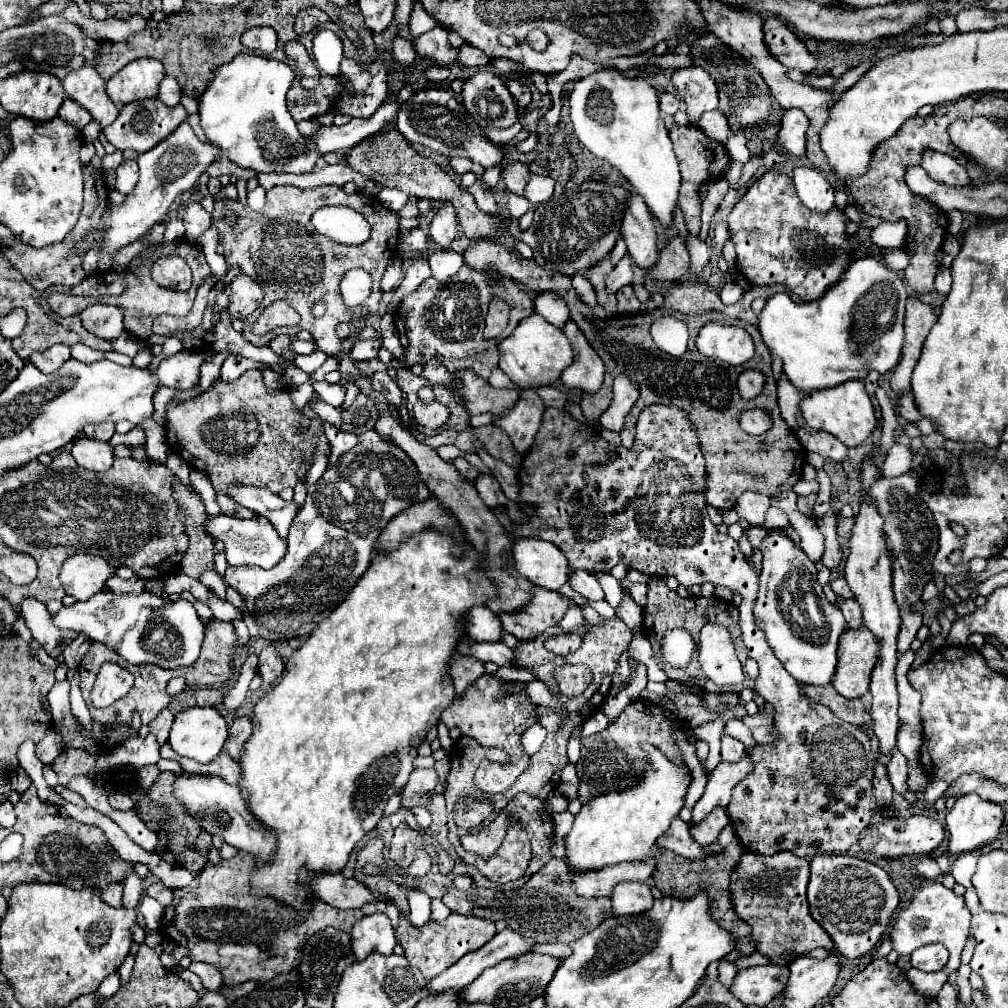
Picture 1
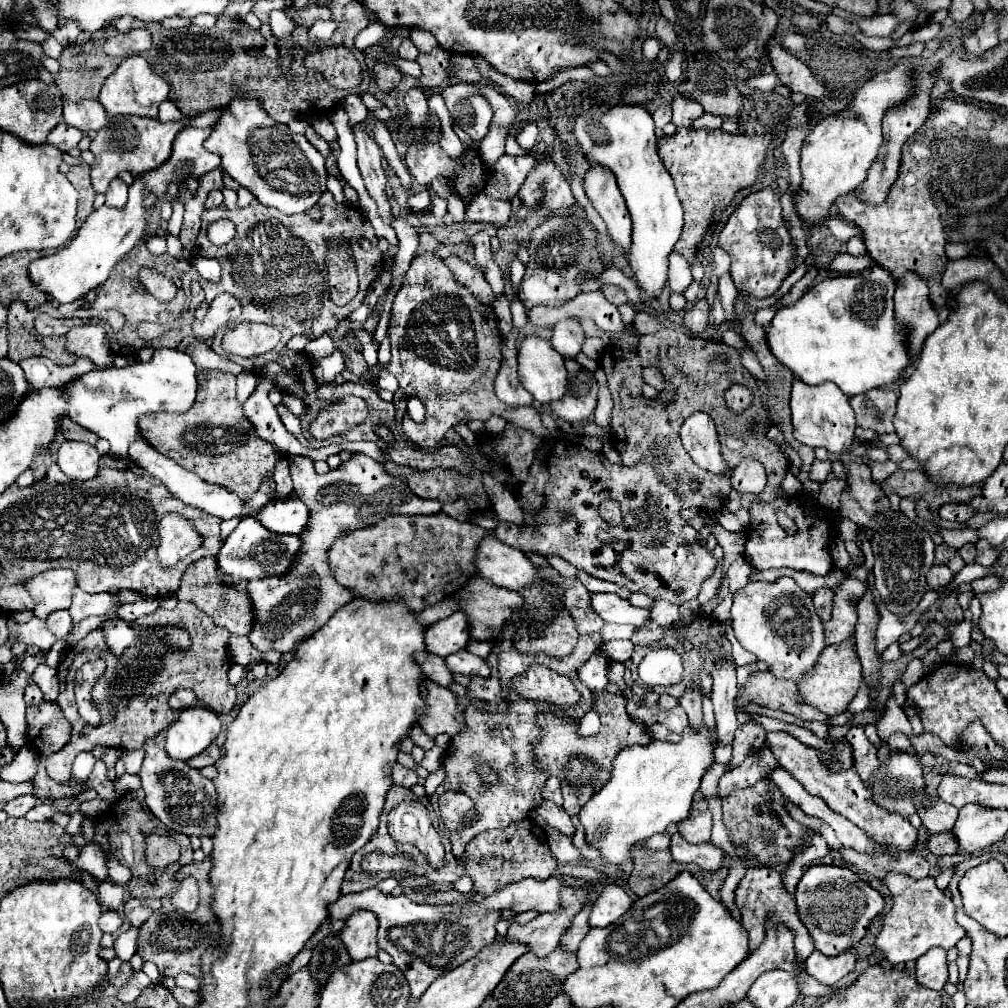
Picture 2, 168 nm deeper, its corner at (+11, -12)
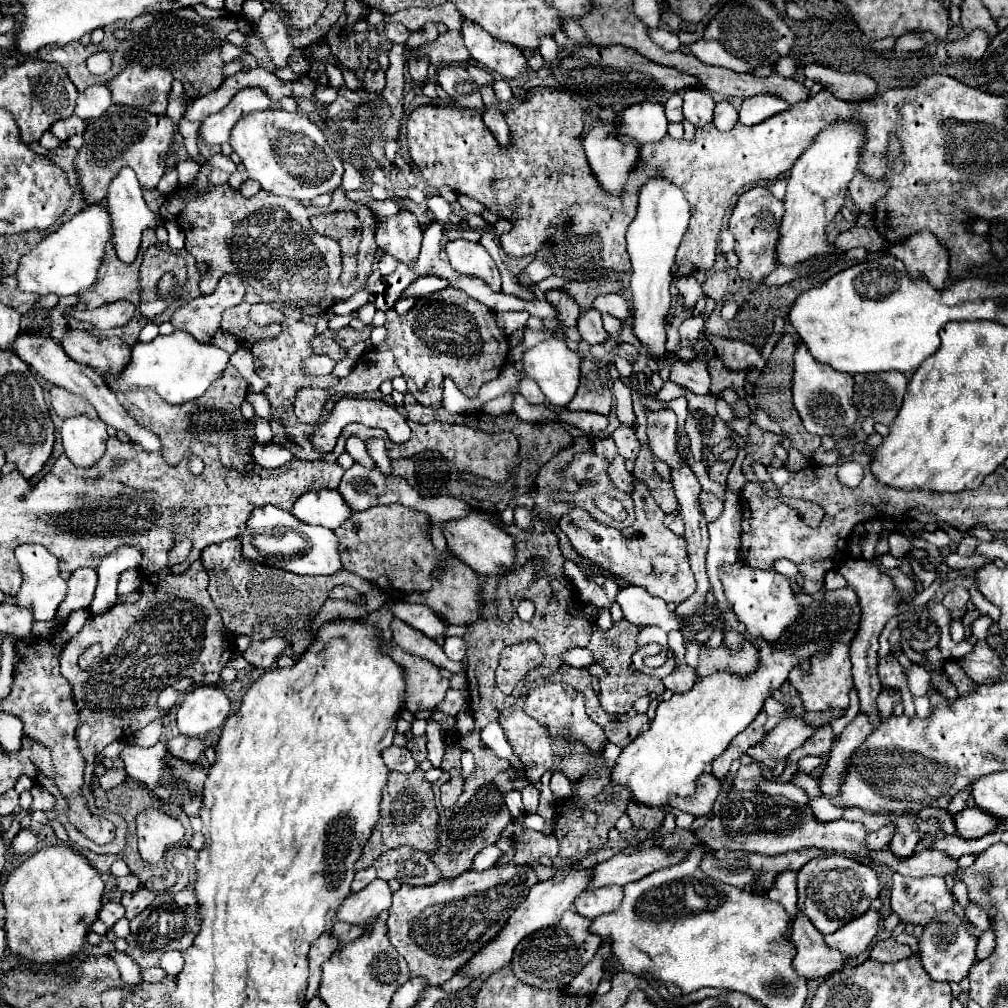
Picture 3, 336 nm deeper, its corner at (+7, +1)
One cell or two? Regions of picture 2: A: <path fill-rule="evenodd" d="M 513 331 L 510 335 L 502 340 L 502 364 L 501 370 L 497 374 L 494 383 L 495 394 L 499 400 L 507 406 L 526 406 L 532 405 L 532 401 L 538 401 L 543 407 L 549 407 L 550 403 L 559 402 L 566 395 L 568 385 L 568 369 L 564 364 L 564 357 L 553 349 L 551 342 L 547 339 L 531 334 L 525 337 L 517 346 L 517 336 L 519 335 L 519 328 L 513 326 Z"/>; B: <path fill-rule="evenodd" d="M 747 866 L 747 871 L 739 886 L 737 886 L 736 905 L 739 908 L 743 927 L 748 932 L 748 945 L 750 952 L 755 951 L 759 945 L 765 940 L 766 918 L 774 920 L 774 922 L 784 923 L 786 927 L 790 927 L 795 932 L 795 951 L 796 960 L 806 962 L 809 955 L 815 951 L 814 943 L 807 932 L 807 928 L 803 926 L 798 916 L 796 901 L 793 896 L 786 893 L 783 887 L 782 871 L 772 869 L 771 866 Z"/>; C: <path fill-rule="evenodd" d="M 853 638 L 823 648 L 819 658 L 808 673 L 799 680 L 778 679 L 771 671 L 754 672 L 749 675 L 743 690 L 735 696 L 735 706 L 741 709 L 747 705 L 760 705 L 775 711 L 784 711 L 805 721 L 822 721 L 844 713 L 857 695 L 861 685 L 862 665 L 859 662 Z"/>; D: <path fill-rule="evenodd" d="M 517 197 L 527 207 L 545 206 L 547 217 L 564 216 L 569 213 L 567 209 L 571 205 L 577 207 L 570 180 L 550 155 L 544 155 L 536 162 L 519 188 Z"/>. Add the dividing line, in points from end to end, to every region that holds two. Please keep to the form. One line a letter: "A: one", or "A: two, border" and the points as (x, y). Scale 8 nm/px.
A: two, border (518, 346), (518, 381), (533, 400)
B: one
C: two, border (796, 681), (795, 684), (801, 699), (829, 717)
D: one

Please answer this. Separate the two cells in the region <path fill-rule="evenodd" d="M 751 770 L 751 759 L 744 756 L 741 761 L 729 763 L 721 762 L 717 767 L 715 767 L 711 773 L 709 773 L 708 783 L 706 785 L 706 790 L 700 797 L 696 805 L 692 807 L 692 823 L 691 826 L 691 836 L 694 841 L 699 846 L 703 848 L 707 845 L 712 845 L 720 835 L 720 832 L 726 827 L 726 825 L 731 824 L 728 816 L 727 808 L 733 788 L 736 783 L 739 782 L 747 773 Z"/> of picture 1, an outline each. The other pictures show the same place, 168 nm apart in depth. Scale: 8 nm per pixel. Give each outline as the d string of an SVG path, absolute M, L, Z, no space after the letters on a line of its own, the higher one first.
M744 756L741 761L721 762L709 773L706 790L692 807L692 823L703 821L716 807L728 806L733 788L751 770L751 759Z
M719 806L713 809L703 821L690 824L691 836L699 846L703 848L712 845L720 835L720 832L731 824L728 816L727 808Z

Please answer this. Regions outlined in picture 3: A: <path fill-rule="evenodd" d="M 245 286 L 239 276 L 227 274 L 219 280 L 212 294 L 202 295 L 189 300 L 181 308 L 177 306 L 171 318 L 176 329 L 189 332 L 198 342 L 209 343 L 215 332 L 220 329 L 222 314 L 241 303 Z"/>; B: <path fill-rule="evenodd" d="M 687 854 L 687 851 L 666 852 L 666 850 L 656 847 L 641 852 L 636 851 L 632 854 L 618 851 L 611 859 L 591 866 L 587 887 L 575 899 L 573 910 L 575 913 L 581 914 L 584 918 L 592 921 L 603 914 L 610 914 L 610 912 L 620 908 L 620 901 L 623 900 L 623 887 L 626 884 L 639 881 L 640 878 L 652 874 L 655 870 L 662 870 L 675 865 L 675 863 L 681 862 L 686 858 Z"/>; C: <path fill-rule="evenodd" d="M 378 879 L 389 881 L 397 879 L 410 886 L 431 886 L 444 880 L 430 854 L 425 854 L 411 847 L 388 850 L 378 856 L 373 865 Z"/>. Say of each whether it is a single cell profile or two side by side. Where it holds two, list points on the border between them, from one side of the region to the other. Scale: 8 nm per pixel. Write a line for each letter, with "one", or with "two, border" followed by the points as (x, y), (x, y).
A: one
B: two, border (622, 887), (618, 884), (605, 884), (596, 889), (585, 891)
C: one

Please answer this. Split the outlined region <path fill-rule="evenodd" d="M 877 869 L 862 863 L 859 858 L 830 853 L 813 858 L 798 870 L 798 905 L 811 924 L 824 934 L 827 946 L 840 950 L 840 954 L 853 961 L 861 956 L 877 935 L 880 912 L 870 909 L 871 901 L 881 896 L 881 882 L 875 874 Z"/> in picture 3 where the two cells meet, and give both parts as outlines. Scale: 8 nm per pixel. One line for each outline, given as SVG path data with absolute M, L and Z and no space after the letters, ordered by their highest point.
M830 853L825 857L813 858L798 870L798 905L811 924L821 934L833 934L854 918L860 918L870 910L871 901L881 896L881 882L875 874L877 869L862 863L859 858Z
M867 910L866 914L862 914L860 918L854 918L840 930L824 935L824 940L827 946L840 950L840 954L844 954L849 961L853 961L870 947L873 938L879 932L880 921L880 912Z

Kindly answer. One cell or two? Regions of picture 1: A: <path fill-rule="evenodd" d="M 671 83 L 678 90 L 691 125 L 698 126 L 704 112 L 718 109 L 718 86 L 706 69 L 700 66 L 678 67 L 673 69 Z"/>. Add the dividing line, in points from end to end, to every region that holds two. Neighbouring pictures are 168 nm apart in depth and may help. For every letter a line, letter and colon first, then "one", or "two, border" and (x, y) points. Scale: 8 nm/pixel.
A: one

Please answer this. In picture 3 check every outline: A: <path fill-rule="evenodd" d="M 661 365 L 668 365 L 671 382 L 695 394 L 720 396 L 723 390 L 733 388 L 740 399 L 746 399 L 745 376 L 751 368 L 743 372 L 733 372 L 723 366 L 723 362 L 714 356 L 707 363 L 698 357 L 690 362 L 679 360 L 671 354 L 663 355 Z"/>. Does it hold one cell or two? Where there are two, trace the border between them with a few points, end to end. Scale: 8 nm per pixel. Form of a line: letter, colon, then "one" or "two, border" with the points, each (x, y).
A: two, border (707, 363), (705, 366), (709, 375), (710, 393)

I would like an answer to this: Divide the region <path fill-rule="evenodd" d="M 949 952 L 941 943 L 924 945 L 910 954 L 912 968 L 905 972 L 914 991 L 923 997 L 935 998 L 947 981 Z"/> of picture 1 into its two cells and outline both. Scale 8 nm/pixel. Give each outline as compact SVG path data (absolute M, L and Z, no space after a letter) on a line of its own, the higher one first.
M941 943L924 945L910 954L910 963L913 969L934 972L946 970L949 952Z
M913 968L905 972L914 991L923 995L923 997L929 998L935 998L938 995L938 992L947 981L947 974L946 970L926 972Z

